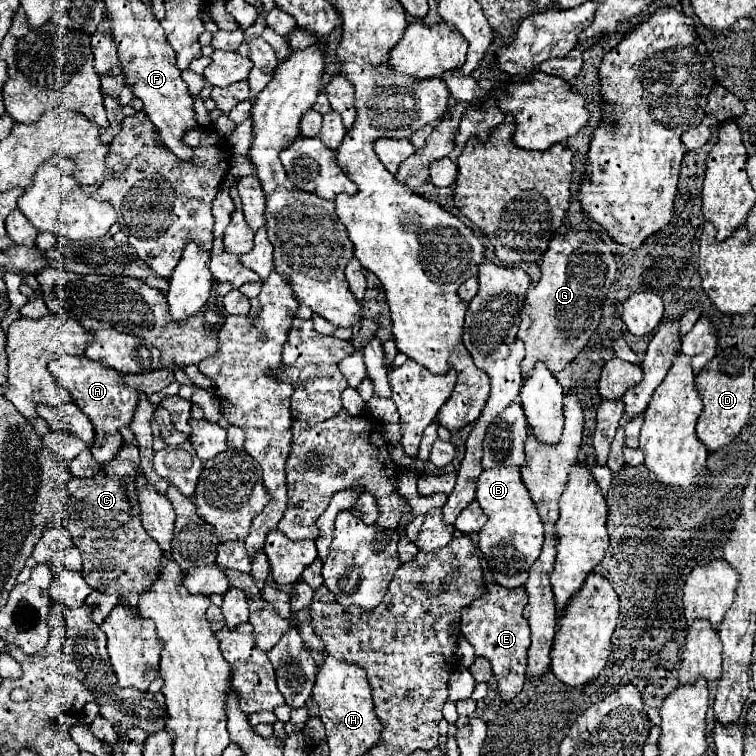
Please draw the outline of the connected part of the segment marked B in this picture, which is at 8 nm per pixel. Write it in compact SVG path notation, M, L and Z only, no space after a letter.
M500 466L484 470L478 478L476 500L488 516L488 522L478 532L478 548L484 554L494 580L504 588L524 586L528 580L530 566L540 556L544 530L540 516L536 514L536 508L530 500L530 494L522 484L520 468Z

